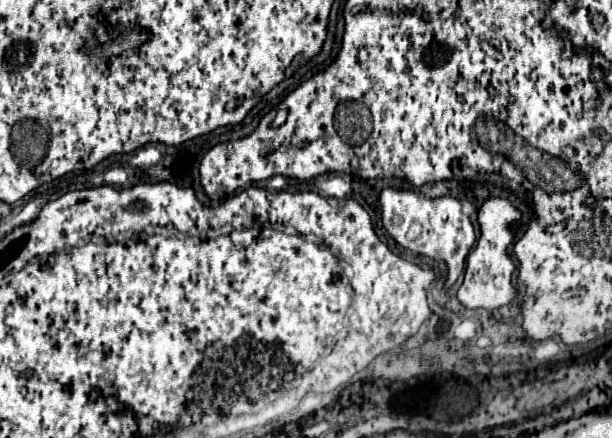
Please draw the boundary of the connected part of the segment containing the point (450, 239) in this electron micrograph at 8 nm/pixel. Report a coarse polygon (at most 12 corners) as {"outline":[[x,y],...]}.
{"outline":[[385,187],[381,221],[405,249],[465,269],[475,229],[453,197]]}

